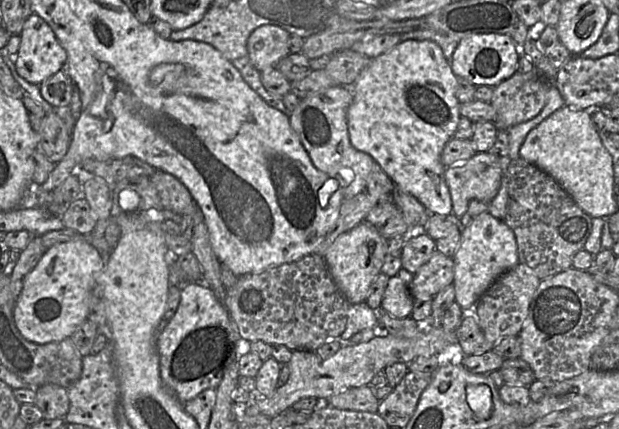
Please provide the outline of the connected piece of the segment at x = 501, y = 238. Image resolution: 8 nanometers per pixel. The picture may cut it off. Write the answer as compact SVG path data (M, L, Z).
M483 212L476 216L468 226L463 227L461 231L461 240L453 256L453 261L455 301L460 305L464 312L470 312L485 291L503 273L520 263L515 235L503 220L496 219L488 212Z

